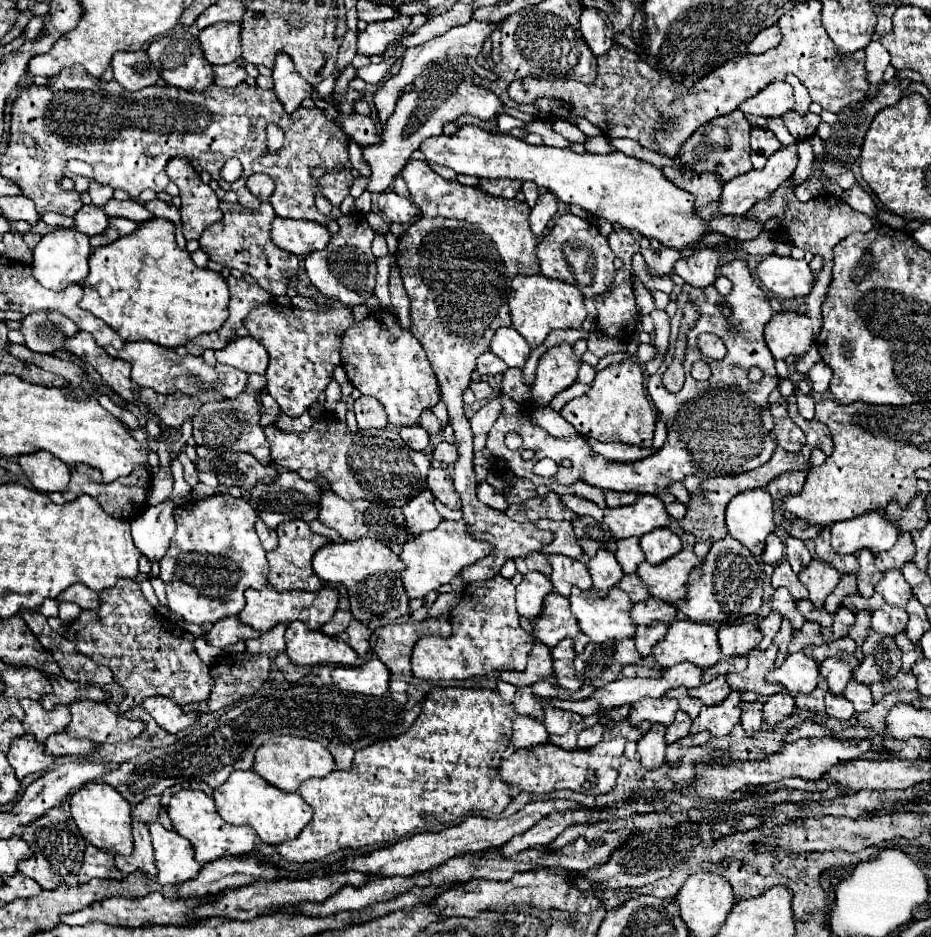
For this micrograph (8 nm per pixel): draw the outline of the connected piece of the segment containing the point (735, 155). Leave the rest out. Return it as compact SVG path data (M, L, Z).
M740 109L732 111L730 115L716 117L702 125L682 147L680 147L680 159L682 165L688 169L694 169L698 173L710 171L720 175L724 181L730 181L742 173L748 173L752 169L750 163L750 131L752 125L746 121L744 113Z

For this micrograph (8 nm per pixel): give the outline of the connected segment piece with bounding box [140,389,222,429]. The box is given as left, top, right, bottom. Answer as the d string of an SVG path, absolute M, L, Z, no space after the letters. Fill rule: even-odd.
M140 389L140 401L156 417L160 417L162 423L166 423L172 429L180 429L180 425L200 409L200 405L204 405L208 401L222 401L222 395L218 395L212 389L202 391L198 397L188 397L188 395L180 397L180 393L160 395L152 389Z

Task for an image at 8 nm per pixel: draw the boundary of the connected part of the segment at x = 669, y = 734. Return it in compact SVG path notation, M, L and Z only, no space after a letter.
M678 711L674 723L666 729L666 743L676 743L682 737L686 737L690 733L690 725L692 725L692 719L686 713Z

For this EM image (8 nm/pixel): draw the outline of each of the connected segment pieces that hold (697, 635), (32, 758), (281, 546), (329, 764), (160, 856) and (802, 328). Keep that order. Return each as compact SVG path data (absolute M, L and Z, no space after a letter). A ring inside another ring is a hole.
M688 619L674 621L668 627L666 637L654 645L652 655L662 669L682 661L690 661L696 667L706 669L714 667L722 657L716 629L708 623L694 623Z
M28 733L12 741L8 761L16 771L16 779L24 779L26 775L46 771L54 765L54 757L46 753L46 747Z
M302 519L286 521L286 523L278 525L276 533L278 533L278 547L268 553L268 565L270 565L268 583L278 591L292 591L292 589L316 591L318 587L322 587L318 575L312 569L312 557L320 547L328 545L330 539L324 537L324 535L314 533L310 529L310 525L306 521L302 521Z
M282 735L282 737L272 737L266 741L258 751L252 767L260 777L264 777L270 785L278 787L280 791L286 793L296 793L302 781L310 777L326 777L336 769L334 759L326 747L322 747L316 741L302 739L302 737L292 737L292 735Z
M158 823L150 825L150 835L156 867L160 871L156 881L160 885L180 885L198 875L200 865L194 861L194 849L190 841Z
M782 311L768 321L764 337L768 349L776 359L786 359L788 355L802 357L808 353L814 339L812 321L806 315Z

